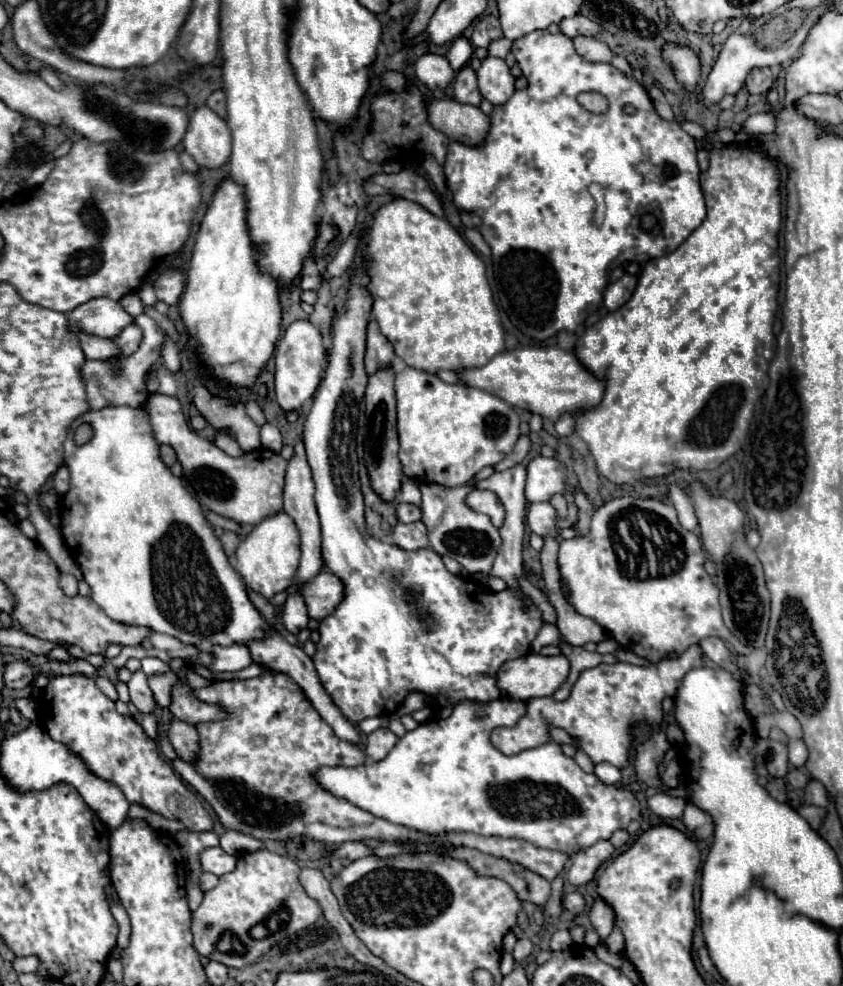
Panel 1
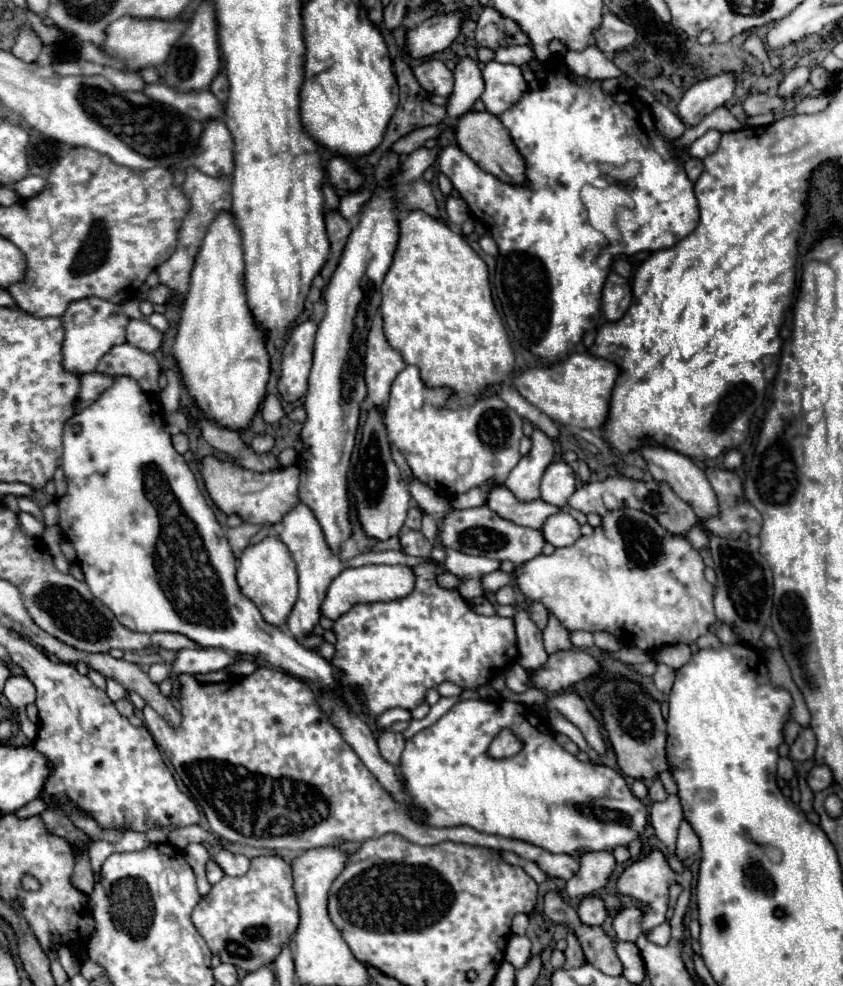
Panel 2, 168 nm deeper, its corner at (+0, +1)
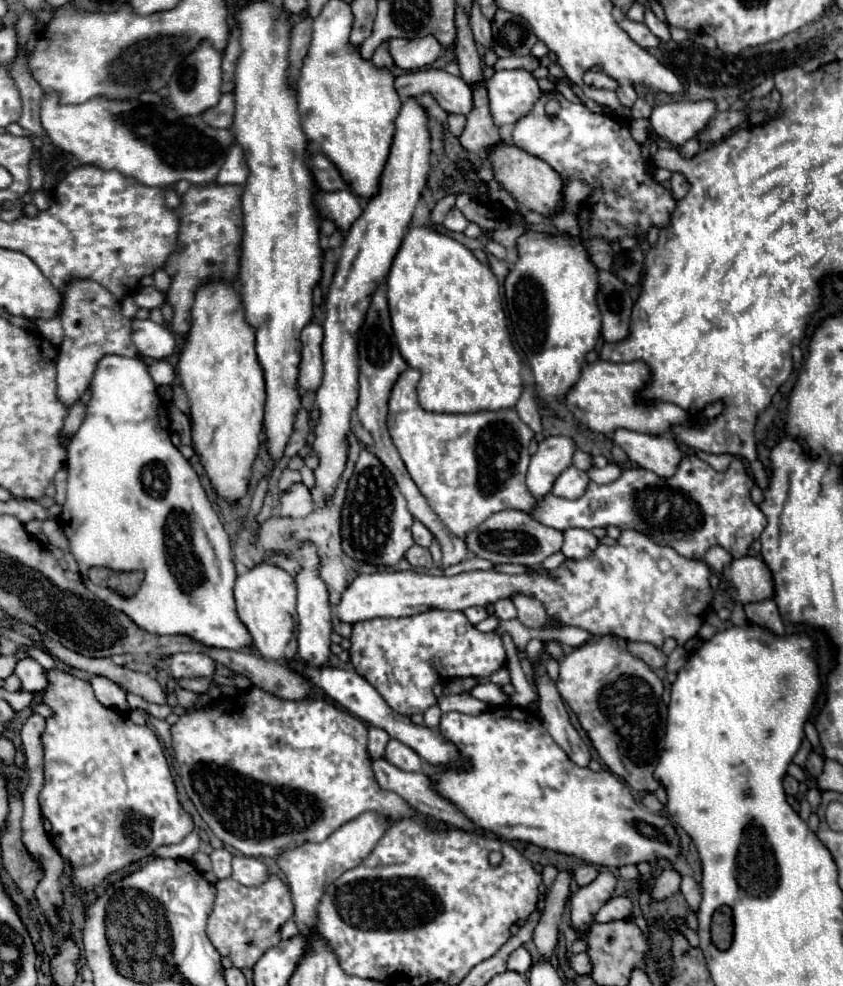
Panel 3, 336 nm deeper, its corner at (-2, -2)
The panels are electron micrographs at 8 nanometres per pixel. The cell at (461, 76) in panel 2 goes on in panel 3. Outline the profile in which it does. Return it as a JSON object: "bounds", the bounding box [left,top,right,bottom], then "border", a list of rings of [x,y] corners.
{"bounds":[455,7,483,85],"border":[[[463,7],[455,11],[455,27],[457,27],[457,63],[461,69],[461,77],[467,85],[475,85],[483,81],[481,73],[481,57],[477,53],[477,45],[469,27],[469,13]]]}

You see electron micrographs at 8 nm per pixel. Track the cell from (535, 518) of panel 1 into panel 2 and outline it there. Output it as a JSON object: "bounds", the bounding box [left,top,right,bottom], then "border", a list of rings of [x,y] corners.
{"bounds":[541,512,579,548],"border":[[[557,512],[557,514],[551,514],[543,528],[541,528],[543,536],[547,542],[551,542],[555,548],[561,548],[561,546],[571,546],[579,536],[579,522],[567,514],[567,512]]]}

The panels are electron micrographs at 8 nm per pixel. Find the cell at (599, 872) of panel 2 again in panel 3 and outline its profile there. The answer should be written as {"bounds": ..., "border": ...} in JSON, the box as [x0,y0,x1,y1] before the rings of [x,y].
{"bounds":[569,871,617,937],"border":[[[605,871],[605,873],[599,873],[599,877],[593,883],[589,883],[585,887],[579,887],[571,895],[571,899],[569,899],[569,903],[571,903],[571,923],[573,923],[573,929],[581,937],[595,923],[593,915],[611,899],[615,883],[617,883],[617,879],[609,871]]]}

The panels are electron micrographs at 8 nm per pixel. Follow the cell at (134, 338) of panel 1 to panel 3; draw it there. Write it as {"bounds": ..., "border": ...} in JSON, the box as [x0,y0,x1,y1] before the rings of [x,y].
{"bounds":[131,319,175,359],"border":[[[133,319],[131,339],[133,339],[141,357],[165,359],[175,349],[173,333],[167,327],[153,323],[151,319],[145,319],[145,321]]]}

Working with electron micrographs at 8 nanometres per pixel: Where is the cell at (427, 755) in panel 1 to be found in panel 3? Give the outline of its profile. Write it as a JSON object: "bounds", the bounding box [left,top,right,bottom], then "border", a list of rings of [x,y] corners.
{"bounds":[431,705,681,867],"border":[[[503,705],[495,711],[483,711],[479,715],[463,715],[457,711],[443,713],[439,731],[451,743],[457,745],[463,759],[471,761],[471,769],[447,769],[439,775],[431,775],[437,791],[447,799],[453,799],[477,827],[485,833],[493,833],[505,841],[527,841],[543,849],[575,855],[577,859],[599,867],[623,867],[649,863],[655,859],[675,861],[681,851],[681,839],[673,821],[665,815],[655,815],[643,805],[637,805],[627,785],[621,783],[611,771],[595,773],[587,767],[577,767],[561,747],[557,747],[551,735],[545,731],[541,719],[531,709],[515,705]]]}

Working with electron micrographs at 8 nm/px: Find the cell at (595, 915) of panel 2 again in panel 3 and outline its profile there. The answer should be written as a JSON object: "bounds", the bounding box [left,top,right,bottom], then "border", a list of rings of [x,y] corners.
{"bounds":[595,897,633,923],"border":[[[613,897],[599,909],[599,913],[595,915],[595,921],[609,923],[617,919],[627,919],[631,917],[631,909],[633,909],[633,903],[629,897]]]}

